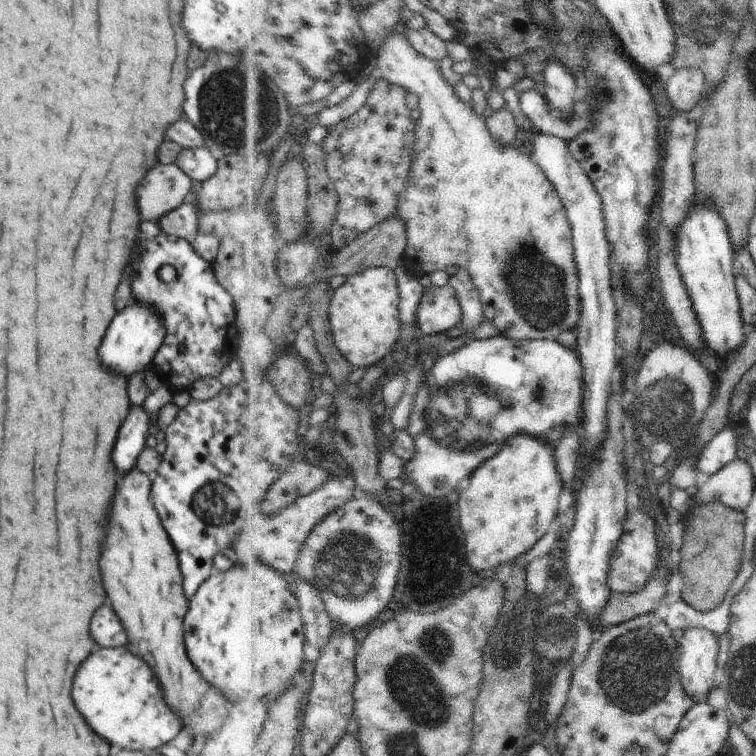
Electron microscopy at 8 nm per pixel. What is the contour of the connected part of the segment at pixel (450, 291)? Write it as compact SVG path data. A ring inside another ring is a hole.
M454 286L427 287L419 310L421 336L444 334L458 328L466 318L461 298Z

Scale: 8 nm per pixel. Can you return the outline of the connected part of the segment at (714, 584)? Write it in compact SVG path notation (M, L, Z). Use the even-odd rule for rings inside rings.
M720 502L695 506L685 524L680 573L683 576L683 600L698 612L716 610L724 602L728 588L738 576L744 544L744 513Z

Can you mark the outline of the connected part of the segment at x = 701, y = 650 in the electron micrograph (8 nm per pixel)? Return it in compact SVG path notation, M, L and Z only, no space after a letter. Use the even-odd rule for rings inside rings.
M690 628L687 630L685 635L679 639L681 642L682 658L681 658L681 673L682 673L682 684L686 687L686 694L690 695L690 698L697 699L698 701L704 702L704 698L698 698L698 696L706 696L712 688L718 688L714 686L714 674L716 674L716 658L720 658L718 654L718 636L711 630L706 628Z

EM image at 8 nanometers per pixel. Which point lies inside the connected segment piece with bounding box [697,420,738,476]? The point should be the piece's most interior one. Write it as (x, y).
(721, 450)

